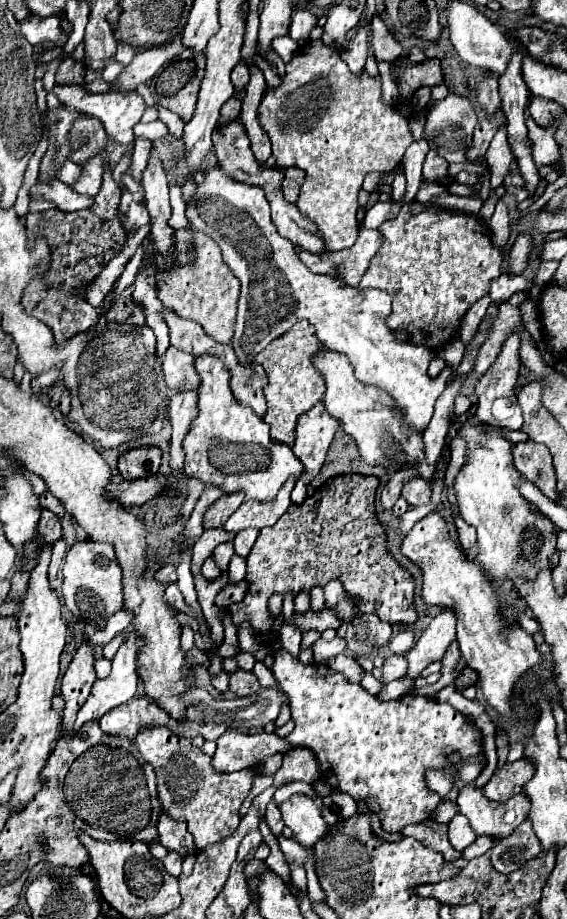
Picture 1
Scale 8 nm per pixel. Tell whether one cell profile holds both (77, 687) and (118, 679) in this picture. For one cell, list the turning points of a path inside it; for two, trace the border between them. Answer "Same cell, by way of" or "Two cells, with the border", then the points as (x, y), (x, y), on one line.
Two cells, with the border (62, 731), (73, 729), (78, 711), (90, 696), (94, 681), (97, 678)

